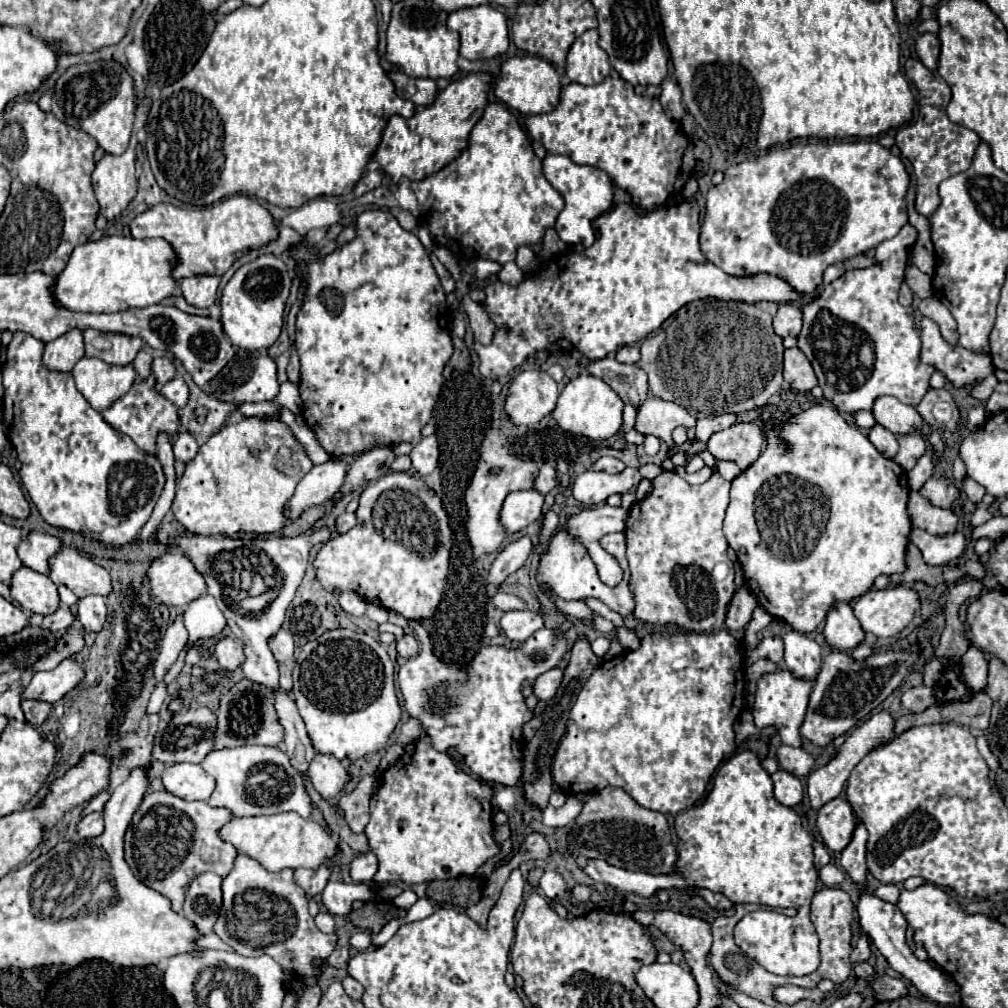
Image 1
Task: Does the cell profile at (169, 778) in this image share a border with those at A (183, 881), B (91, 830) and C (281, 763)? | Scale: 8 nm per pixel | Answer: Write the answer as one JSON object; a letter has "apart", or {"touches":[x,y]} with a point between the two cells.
{"A":{"touches":[183,798]},"B":"apart","C":{"touches":[211,777]}}

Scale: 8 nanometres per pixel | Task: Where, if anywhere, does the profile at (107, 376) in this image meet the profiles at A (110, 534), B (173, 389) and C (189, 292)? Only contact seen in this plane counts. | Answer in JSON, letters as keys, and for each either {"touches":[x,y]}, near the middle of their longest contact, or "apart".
{"A":{"touches":[82,394]},"B":"apart","C":"apart"}

